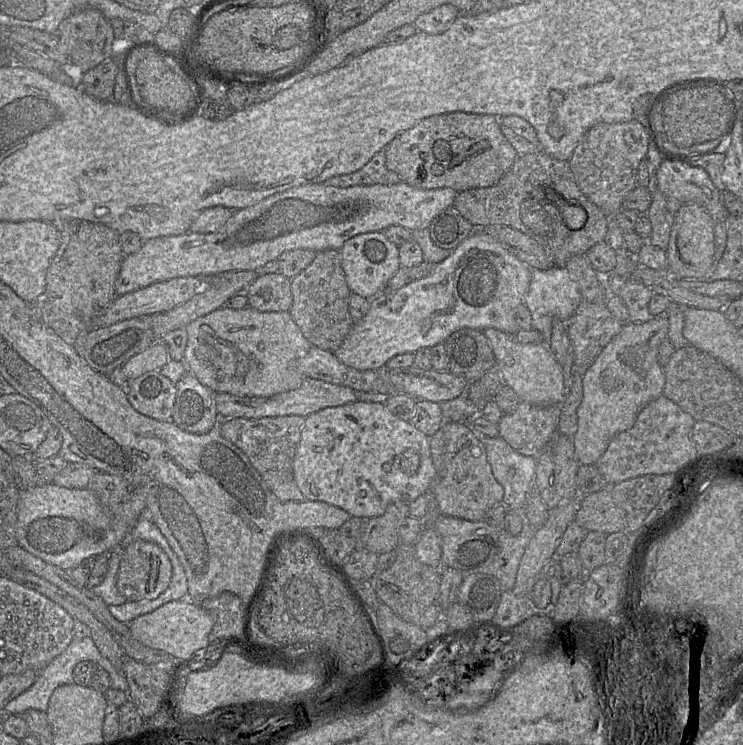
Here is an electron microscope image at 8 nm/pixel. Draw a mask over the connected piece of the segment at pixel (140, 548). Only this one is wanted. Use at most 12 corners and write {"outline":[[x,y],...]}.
{"outline":[[137,539],[122,553],[115,587],[125,603],[158,597],[171,563]]}

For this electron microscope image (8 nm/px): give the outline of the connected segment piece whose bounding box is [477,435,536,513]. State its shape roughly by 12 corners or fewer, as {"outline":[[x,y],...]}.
{"outline":[[500,436],[485,447],[502,504],[522,513],[533,488],[536,457]]}

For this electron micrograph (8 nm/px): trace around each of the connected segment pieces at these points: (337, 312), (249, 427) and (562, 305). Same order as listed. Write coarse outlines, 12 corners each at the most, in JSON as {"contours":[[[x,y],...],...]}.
{"contours":[[[339,250],[290,280],[303,336],[337,350],[353,325]],[[304,418],[220,419],[223,438],[281,501],[304,501],[292,471]],[[564,267],[532,270],[525,296],[532,330],[548,347],[554,319],[583,301]]]}

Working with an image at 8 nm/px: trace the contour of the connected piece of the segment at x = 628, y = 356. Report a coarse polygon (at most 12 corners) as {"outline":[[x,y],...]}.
{"outline":[[666,315],[624,324],[584,374],[573,436],[595,464],[663,395]]}

